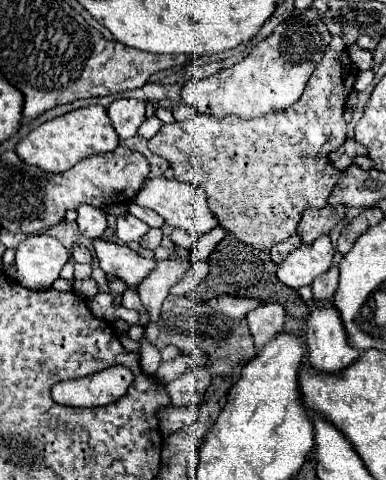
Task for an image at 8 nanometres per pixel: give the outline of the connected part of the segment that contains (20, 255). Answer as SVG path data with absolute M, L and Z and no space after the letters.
M28 236L16 250L16 280L28 290L48 290L68 262L68 250L52 236Z

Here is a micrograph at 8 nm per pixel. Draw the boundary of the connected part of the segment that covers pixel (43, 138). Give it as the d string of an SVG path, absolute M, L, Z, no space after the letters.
M88 106L88 108L72 110L64 116L44 122L42 126L32 130L26 138L22 138L16 144L16 152L30 166L38 166L46 172L66 172L78 160L82 160L90 154L110 152L116 146L118 146L118 134L112 128L106 108L104 106Z

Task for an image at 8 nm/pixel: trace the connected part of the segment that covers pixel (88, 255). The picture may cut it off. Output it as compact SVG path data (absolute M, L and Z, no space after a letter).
M74 244L74 248L72 248L72 258L74 258L74 262L90 264L90 262L92 262L92 252L90 252L84 244Z

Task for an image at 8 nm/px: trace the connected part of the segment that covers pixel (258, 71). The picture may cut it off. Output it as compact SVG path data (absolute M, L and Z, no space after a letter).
M306 10L302 14L296 14L290 20L286 20L286 28L276 28L266 40L258 42L242 62L238 62L226 70L220 70L214 76L186 84L182 90L182 102L196 108L202 114L212 114L212 116L234 114L240 118L264 116L264 114L272 112L274 108L286 108L294 100L300 98L310 74L314 72L316 64L322 60L322 52L328 46L328 42L330 42L330 32L316 10Z

